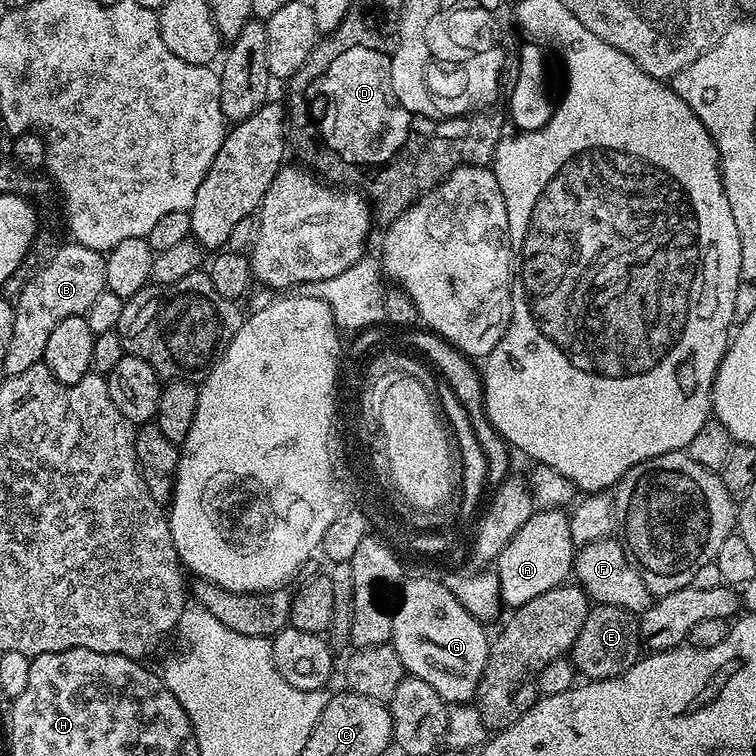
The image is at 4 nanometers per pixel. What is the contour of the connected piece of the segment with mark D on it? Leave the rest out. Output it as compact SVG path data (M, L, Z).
M381 49L352 50L342 58L338 58L328 70L328 74L315 78L311 83L314 88L314 102L310 110L316 116L320 113L318 127L325 135L324 140L350 160L369 160L373 166L381 165L387 162L405 142L404 130L408 108L399 104L395 98L390 72L391 62Z

